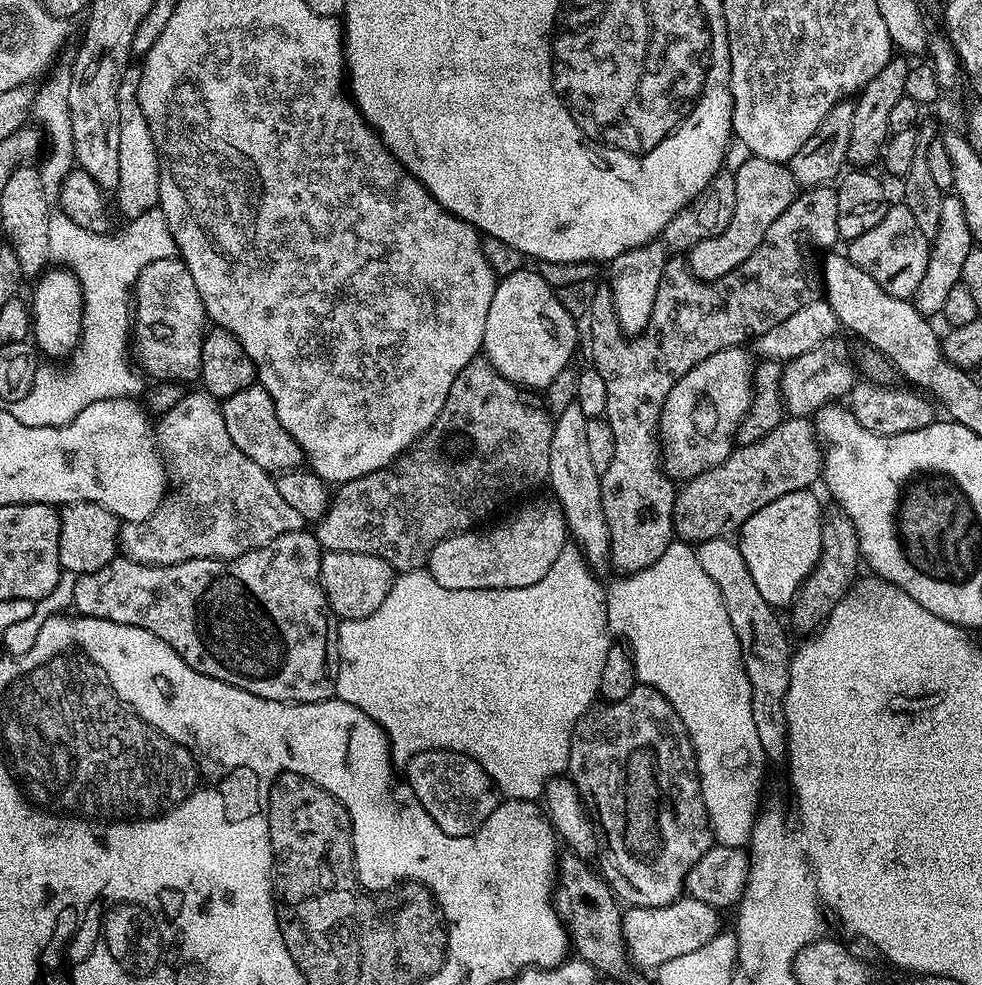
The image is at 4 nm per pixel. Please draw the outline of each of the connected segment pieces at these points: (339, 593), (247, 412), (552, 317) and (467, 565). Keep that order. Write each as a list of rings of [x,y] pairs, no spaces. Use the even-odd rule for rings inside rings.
[[[325,551],[320,557],[320,585],[328,595],[333,617],[341,621],[366,618],[386,602],[394,579],[394,569],[380,556],[361,552]]]
[[[254,382],[246,390],[238,390],[238,394],[230,394],[222,400],[222,418],[226,418],[226,434],[234,441],[234,446],[250,458],[250,462],[258,462],[269,474],[279,474],[290,468],[299,468],[302,464],[300,447],[286,434],[282,422],[278,422],[274,402],[270,394],[259,382]]]
[[[521,270],[503,277],[494,290],[494,298],[490,302],[490,314],[486,314],[486,330],[484,331],[483,355],[510,382],[529,390],[547,390],[550,382],[562,374],[564,368],[573,363],[572,355],[576,352],[577,317],[572,316],[556,297],[556,289],[547,284],[539,271]]]
[[[555,499],[536,500],[533,504],[528,504],[525,508],[520,508],[501,528],[496,528],[493,532],[480,532],[481,530],[469,530],[467,532],[457,532],[454,536],[448,536],[445,540],[440,540],[438,546],[434,546],[434,550],[428,555],[426,570],[434,578],[434,582],[438,582],[438,586],[446,586],[446,590],[490,590],[491,588],[525,588],[526,586],[534,586],[534,582],[542,582],[542,578],[546,578],[546,574],[550,570],[550,566],[554,566],[554,562],[558,562],[558,554],[562,554],[564,545],[569,543],[568,523],[564,517],[564,512],[560,509],[560,505]]]

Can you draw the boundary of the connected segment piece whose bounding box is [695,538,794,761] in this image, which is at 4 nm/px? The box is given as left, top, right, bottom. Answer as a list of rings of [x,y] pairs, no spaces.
[[[728,538],[707,540],[695,545],[695,550],[702,570],[706,570],[706,574],[710,574],[710,578],[714,578],[714,582],[722,594],[722,602],[726,606],[726,614],[728,615],[727,623],[734,626],[733,633],[740,643],[742,666],[746,670],[746,678],[750,682],[750,710],[754,714],[754,730],[758,730],[758,738],[764,755],[769,761],[783,761],[788,755],[788,727],[786,726],[784,699],[786,698],[786,690],[790,686],[793,645],[788,645],[784,624],[776,617],[779,616],[777,609],[771,608],[766,602],[766,598],[762,598],[758,586],[754,586],[754,578],[750,578],[750,570],[742,558],[739,543],[732,541],[731,544]]]

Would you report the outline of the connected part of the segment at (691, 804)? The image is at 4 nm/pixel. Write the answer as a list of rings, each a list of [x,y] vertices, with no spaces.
[[[638,686],[630,694],[626,694],[626,698],[622,698],[613,704],[605,703],[604,708],[600,707],[596,706],[585,712],[580,721],[576,723],[576,729],[572,731],[572,745],[570,746],[566,769],[567,775],[580,792],[580,799],[584,801],[584,807],[589,813],[594,814],[599,827],[604,827],[602,840],[603,843],[604,840],[608,843],[608,852],[602,853],[603,851],[601,851],[599,853],[599,856],[601,855],[601,865],[599,864],[599,867],[603,869],[602,875],[607,880],[608,885],[612,887],[612,891],[625,905],[637,908],[657,908],[658,906],[672,904],[685,895],[687,874],[689,874],[691,867],[714,844],[712,827],[708,825],[708,815],[700,797],[700,776],[696,773],[696,752],[692,749],[692,740],[688,736],[682,718],[672,709],[672,703],[656,688]]]

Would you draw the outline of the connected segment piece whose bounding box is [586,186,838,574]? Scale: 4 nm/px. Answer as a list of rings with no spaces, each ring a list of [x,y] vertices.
[[[821,186],[801,191],[796,199],[790,202],[790,206],[786,206],[786,210],[782,210],[782,214],[778,214],[778,218],[774,218],[774,223],[770,225],[770,230],[766,230],[766,238],[762,238],[762,246],[758,246],[758,250],[754,250],[754,254],[750,254],[750,258],[746,258],[746,262],[742,262],[742,266],[730,270],[730,274],[726,274],[722,278],[700,280],[689,270],[687,259],[668,258],[665,262],[665,270],[662,271],[662,278],[658,285],[657,297],[654,300],[649,321],[646,322],[644,329],[631,338],[621,331],[619,322],[616,320],[616,308],[612,301],[609,285],[604,282],[597,283],[594,303],[590,306],[586,323],[588,323],[589,330],[592,331],[591,363],[598,370],[598,374],[602,374],[602,379],[606,381],[606,410],[604,411],[604,416],[608,421],[610,430],[614,430],[614,459],[611,460],[610,466],[601,475],[600,489],[602,490],[602,510],[606,514],[606,522],[610,530],[610,554],[612,555],[610,564],[613,569],[617,568],[617,573],[627,574],[638,570],[646,570],[646,566],[654,566],[654,562],[658,562],[658,558],[662,558],[663,552],[671,546],[674,539],[672,515],[674,514],[674,502],[676,501],[678,488],[672,477],[662,467],[662,445],[659,437],[660,415],[662,414],[662,406],[666,402],[666,394],[670,394],[674,382],[678,382],[678,378],[682,378],[682,374],[686,374],[686,370],[698,366],[698,362],[710,358],[710,354],[718,354],[718,350],[747,345],[748,339],[749,343],[753,338],[766,334],[766,330],[770,330],[770,326],[778,326],[778,322],[783,322],[784,319],[790,318],[790,314],[794,314],[794,310],[798,310],[803,304],[809,304],[811,300],[817,299],[818,256],[816,260],[816,251],[819,248],[824,248],[823,250],[835,249],[837,247],[836,244],[838,244],[837,230],[838,198],[836,197],[836,188]]]

